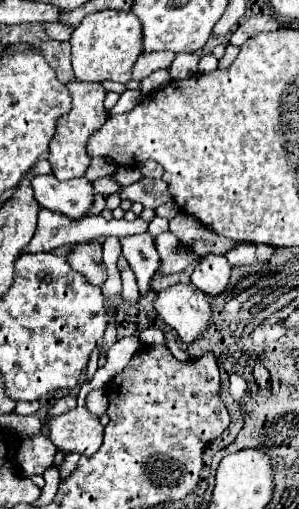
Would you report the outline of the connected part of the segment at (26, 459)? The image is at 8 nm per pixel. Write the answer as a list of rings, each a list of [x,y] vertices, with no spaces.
[[[42,434],[28,436],[18,442],[16,464],[24,472],[24,476],[42,474],[46,466],[52,466],[56,454],[56,446]]]

